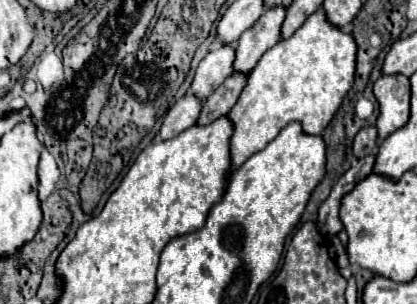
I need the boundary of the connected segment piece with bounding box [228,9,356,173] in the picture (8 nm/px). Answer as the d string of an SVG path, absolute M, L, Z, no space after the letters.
M322 9L312 13L290 39L280 41L272 49L268 49L258 61L258 65L250 71L246 87L242 89L236 105L228 113L228 119L232 121L234 129L230 137L230 173L240 169L240 165L250 155L264 149L292 121L298 121L306 135L320 135L336 115L338 107L342 105L342 99L354 83L354 63L356 43L352 41L352 35L344 35L338 27L332 27L326 21Z

